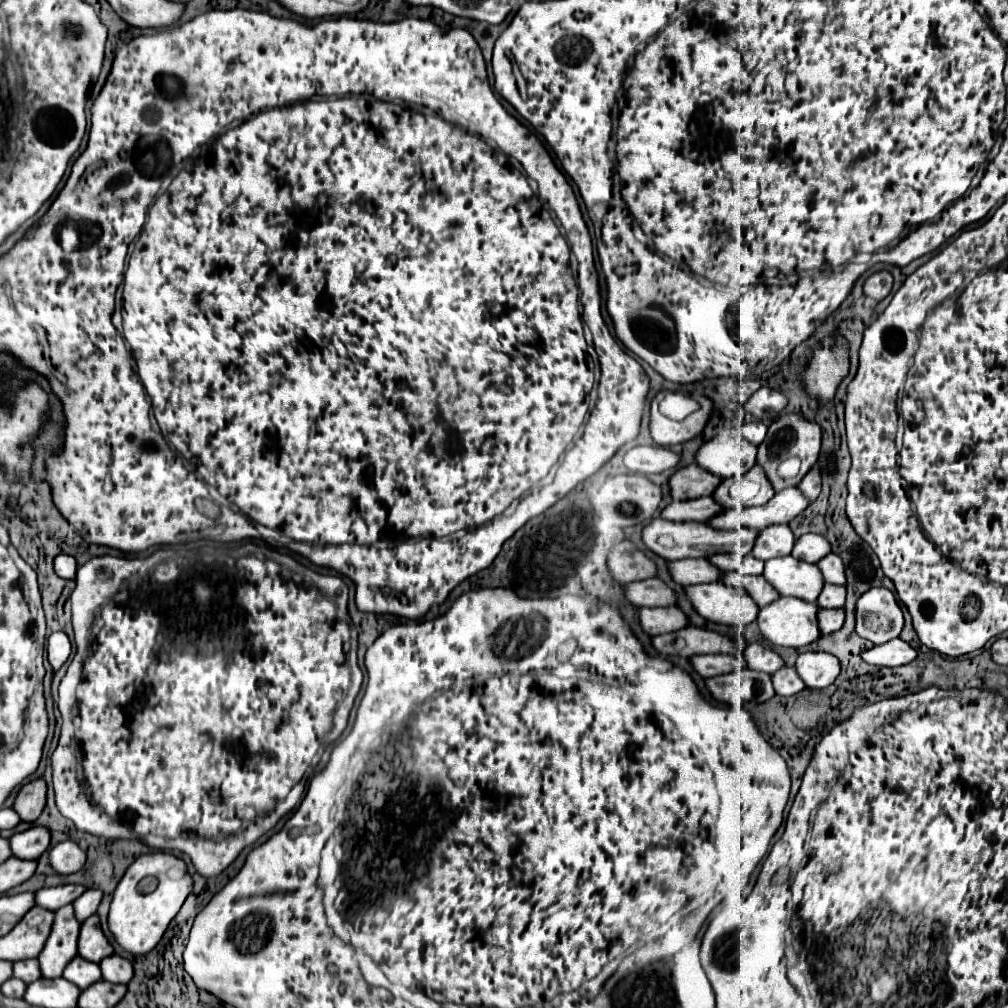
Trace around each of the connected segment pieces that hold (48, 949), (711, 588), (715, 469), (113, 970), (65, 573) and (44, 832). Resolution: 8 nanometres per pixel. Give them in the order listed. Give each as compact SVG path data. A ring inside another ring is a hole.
M72 904L56 912L52 934L40 952L40 970L44 978L60 978L66 964L78 954L80 922L74 916Z
M722 582L688 586L686 592L698 614L716 624L748 626L760 612L760 606L746 590L726 586Z
M716 436L698 450L696 462L716 476L732 478L742 472L748 472L756 464L756 454L758 454L758 446L750 444L744 436L740 436L740 438L738 436Z
M116 954L104 958L100 962L100 968L102 968L102 978L112 984L128 984L134 976L132 962L122 956L116 956Z
M60 554L56 560L54 560L54 570L60 578L66 578L66 580L74 580L76 578L76 570L78 570L78 564L72 556L66 556L66 554Z
M32 826L26 832L14 834L10 838L12 854L22 860L38 860L50 846L50 830L42 826Z

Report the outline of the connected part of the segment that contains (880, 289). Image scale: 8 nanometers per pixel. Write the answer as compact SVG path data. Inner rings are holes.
M876 272L864 282L864 294L874 300L884 300L892 290L892 282L890 272Z

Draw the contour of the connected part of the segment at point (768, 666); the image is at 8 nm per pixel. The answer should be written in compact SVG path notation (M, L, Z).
M748 644L744 650L746 662L750 670L758 670L758 672L766 672L766 674L774 674L778 672L778 668L784 668L784 660L770 648L762 646L762 644Z

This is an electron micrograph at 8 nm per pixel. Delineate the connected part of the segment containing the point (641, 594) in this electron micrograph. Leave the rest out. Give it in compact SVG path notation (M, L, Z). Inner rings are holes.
M648 578L648 580L634 582L634 584L626 584L624 590L626 590L628 600L638 608L642 608L642 606L674 606L676 604L674 590L660 578Z

